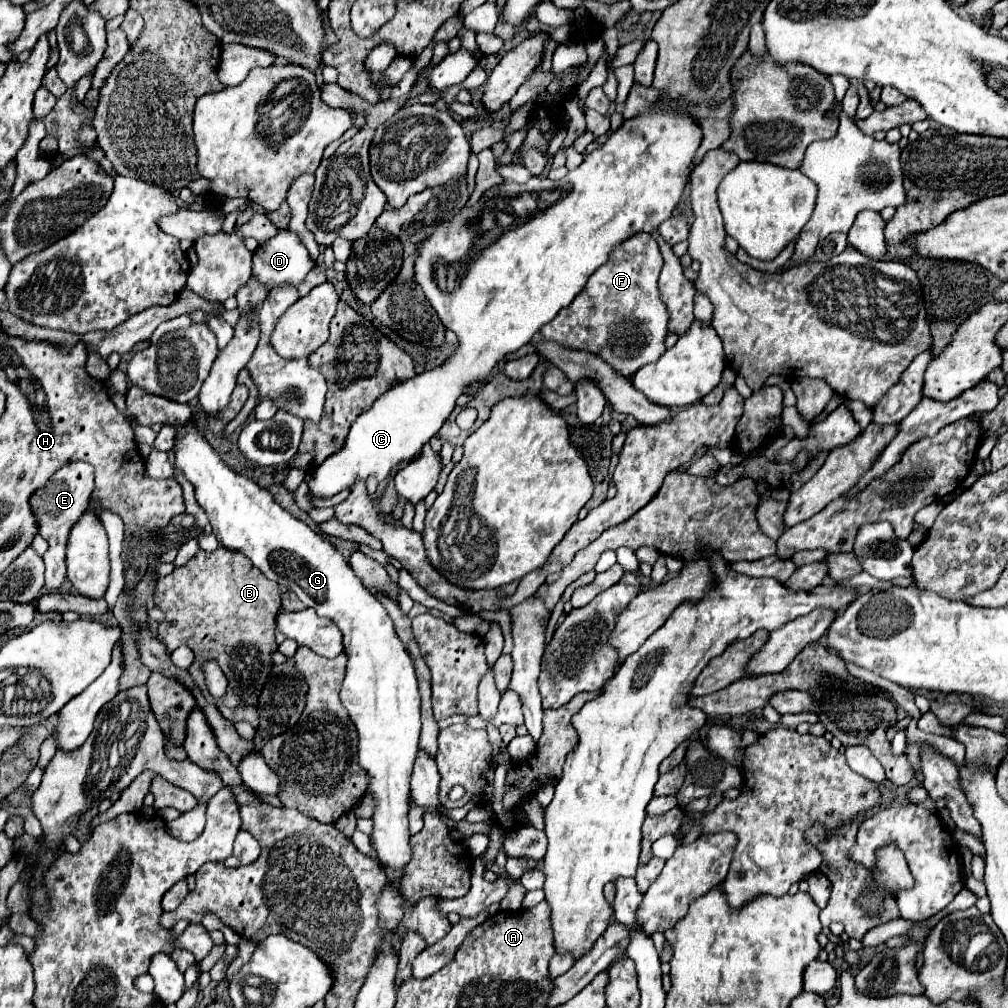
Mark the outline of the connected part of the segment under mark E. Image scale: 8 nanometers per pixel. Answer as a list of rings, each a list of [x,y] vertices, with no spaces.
[[[70,461],[68,465],[62,465],[48,481],[48,485],[36,489],[30,497],[30,509],[38,523],[38,533],[48,541],[48,551],[44,553],[44,565],[46,565],[46,589],[56,591],[64,577],[66,577],[66,563],[64,563],[64,549],[66,549],[66,537],[72,525],[80,519],[80,515],[88,509],[88,497],[94,489],[94,469],[88,463],[82,461]]]

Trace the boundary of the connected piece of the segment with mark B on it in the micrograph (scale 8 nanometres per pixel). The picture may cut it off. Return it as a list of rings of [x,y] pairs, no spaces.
[[[220,545],[214,553],[196,553],[186,565],[158,579],[156,605],[166,613],[166,619],[158,627],[158,639],[166,645],[168,653],[186,645],[194,651],[194,665],[198,669],[214,659],[226,675],[226,695],[214,699],[208,691],[202,691],[206,701],[212,701],[228,721],[248,721],[258,727],[258,711],[254,707],[270,673],[268,645],[276,645],[274,615],[280,609],[278,585],[268,581],[248,557]]]

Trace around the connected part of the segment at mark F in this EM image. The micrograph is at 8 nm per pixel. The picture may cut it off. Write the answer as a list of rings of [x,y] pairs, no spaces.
[[[636,233],[612,251],[608,263],[596,269],[582,293],[564,307],[540,335],[570,349],[582,349],[604,355],[608,349],[608,365],[628,377],[642,365],[656,361],[664,349],[668,311],[658,297],[658,275],[662,269],[662,253],[656,239],[648,233]]]

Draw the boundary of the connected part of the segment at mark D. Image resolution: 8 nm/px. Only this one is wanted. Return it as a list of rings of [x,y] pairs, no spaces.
[[[280,229],[276,233],[276,237],[264,241],[262,245],[256,247],[254,251],[254,263],[252,263],[252,277],[266,287],[266,291],[272,291],[280,285],[294,285],[298,287],[304,277],[308,275],[308,271],[312,271],[316,265],[316,261],[310,257],[308,249],[302,247],[300,237],[296,233],[292,233],[290,229]]]

